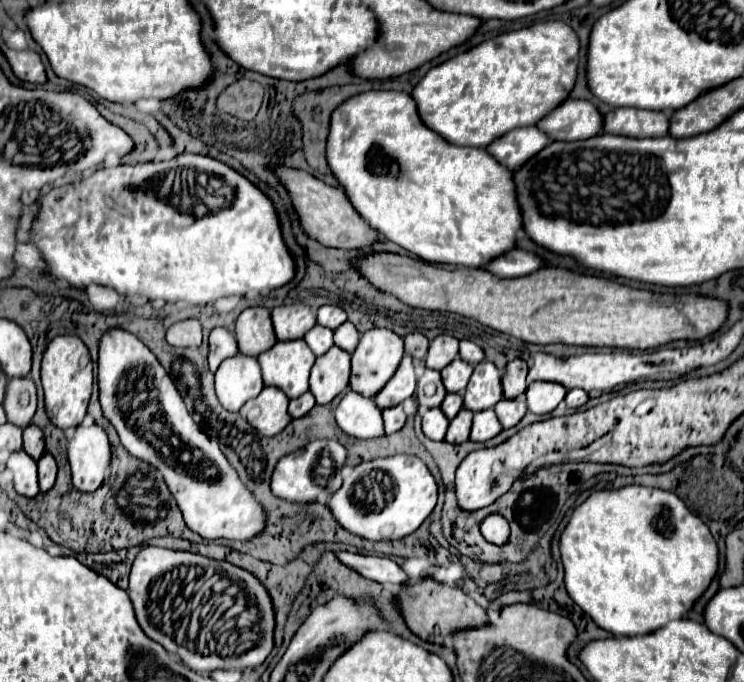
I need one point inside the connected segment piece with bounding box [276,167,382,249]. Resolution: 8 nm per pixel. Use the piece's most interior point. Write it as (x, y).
(326, 214)

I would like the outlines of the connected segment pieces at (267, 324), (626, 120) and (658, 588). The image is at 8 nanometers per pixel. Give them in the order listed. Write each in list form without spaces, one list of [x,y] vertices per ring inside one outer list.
[[[266,307],[244,309],[236,321],[236,339],[240,353],[254,357],[276,345],[278,339],[272,327],[270,309]]]
[[[634,107],[614,109],[604,117],[604,133],[624,137],[666,137],[668,135],[668,111],[646,111]]]
[[[628,485],[616,491],[594,491],[572,515],[570,523],[566,525],[562,537],[560,537],[560,551],[562,551],[562,559],[564,559],[564,571],[566,571],[566,589],[568,595],[594,619],[594,623],[602,629],[606,629],[612,635],[622,635],[622,637],[638,637],[638,635],[648,635],[660,627],[664,627],[670,621],[682,619],[692,607],[694,603],[700,599],[700,595],[710,587],[712,579],[718,575],[718,563],[720,563],[720,551],[718,545],[710,533],[710,529],[704,525],[702,519],[698,519],[696,515],[692,515],[688,511],[688,507],[682,503],[682,499],[678,499],[672,491],[662,491],[662,489],[652,489],[652,487],[640,487],[640,485]]]

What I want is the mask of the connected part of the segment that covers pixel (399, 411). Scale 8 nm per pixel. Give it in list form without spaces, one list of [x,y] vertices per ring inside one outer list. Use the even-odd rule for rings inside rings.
[[[396,405],[392,409],[384,409],[382,415],[384,415],[384,427],[386,427],[388,435],[400,431],[404,427],[404,423],[406,423],[406,413],[404,413],[402,405]]]

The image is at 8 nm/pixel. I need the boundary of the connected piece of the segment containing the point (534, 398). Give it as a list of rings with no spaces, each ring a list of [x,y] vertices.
[[[536,381],[526,391],[528,409],[536,415],[552,413],[564,397],[566,389],[560,383],[548,383],[548,381]]]

